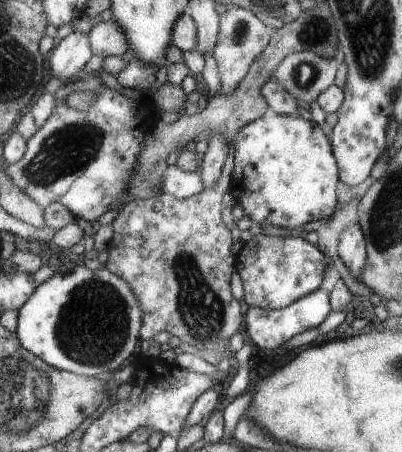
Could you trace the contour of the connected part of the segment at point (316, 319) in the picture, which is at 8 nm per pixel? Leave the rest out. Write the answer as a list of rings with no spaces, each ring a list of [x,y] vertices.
[[[323,290],[313,291],[303,298],[297,299],[293,304],[277,310],[263,310],[249,306],[246,314],[245,328],[252,344],[257,349],[279,351],[279,346],[293,336],[305,330],[318,327],[330,312],[329,296]]]

